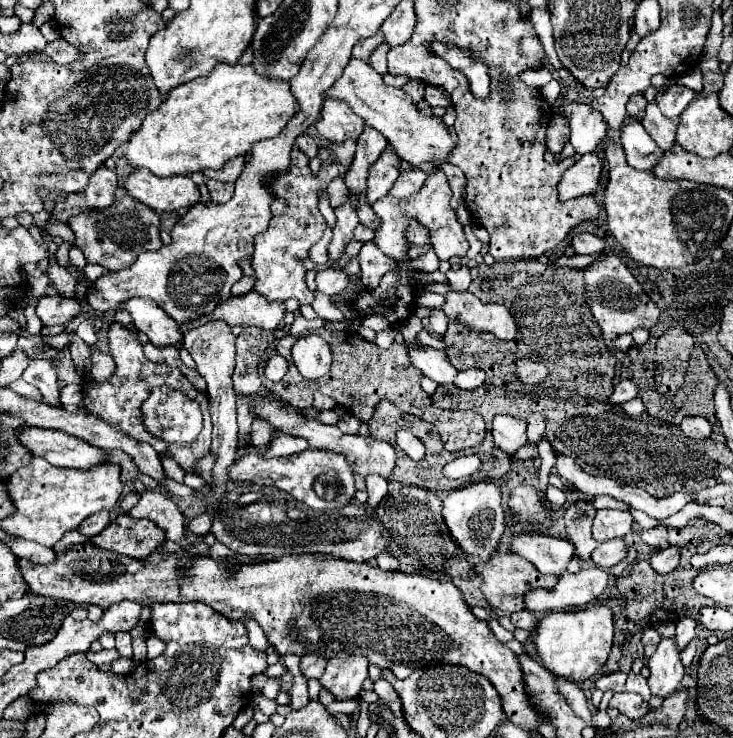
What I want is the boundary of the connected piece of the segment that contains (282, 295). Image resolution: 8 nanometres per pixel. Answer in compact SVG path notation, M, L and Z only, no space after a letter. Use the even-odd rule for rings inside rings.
M297 144L293 146L287 172L277 174L269 180L269 188L273 194L271 222L269 228L255 238L255 252L251 256L251 266L257 276L253 288L255 292L279 302L285 302L287 298L299 298L301 304L313 302L313 292L305 284L307 268L303 266L303 260L309 258L309 248L321 240L327 228L327 222L319 212L319 196L337 176L339 168L333 164L321 168L319 174L313 176L309 168L309 158L299 150Z

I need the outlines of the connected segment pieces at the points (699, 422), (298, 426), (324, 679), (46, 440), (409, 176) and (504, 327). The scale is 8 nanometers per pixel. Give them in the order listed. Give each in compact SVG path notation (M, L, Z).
M687 416L681 422L681 430L689 438L707 438L711 436L711 422L703 416Z
M273 394L271 396L257 396L253 400L253 408L251 412L255 416L261 416L261 418L269 418L269 422L273 422L273 426L281 426L281 432L283 434L293 434L293 436L303 436L309 446L315 450L329 450L329 452L335 452L335 454L343 454L347 458L347 462L353 466L353 472L355 474L361 474L361 476L367 476L367 474L381 474L383 478L389 478L391 470L395 468L395 450L391 444L383 442L383 440L375 440L375 438L363 438L363 436L349 436L349 434L343 434L339 432L337 426L325 426L317 420L309 420L305 416L301 416L299 412L291 412L289 404L287 406L281 406L281 400L275 398Z
M339 652L329 660L327 670L321 676L321 686L331 690L339 700L355 698L367 678L367 666L369 660L365 656Z
M27 426L21 432L21 442L35 454L61 468L83 468L89 470L109 462L109 454L81 438L61 434L57 430Z
M407 170L405 174L401 174L397 178L397 182L393 184L393 188L389 190L391 196L395 198L409 198L413 196L417 190L421 190L423 182L425 182L427 174L423 170Z
M449 290L443 310L449 318L459 318L477 332L493 332L501 340L513 340L517 334L517 324L509 308L501 304L483 304L471 292Z

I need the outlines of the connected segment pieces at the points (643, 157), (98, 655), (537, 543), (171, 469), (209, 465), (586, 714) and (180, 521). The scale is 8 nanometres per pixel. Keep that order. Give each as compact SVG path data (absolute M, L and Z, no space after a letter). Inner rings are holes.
M629 120L621 128L621 142L623 142L625 154L627 154L629 166L633 166L637 170L651 172L663 156L663 150L653 142L653 138L645 132L645 128L639 120L637 122Z
M102 649L99 652L87 652L87 658L95 664L110 664L113 660L117 659L119 656L117 650L113 649Z
M543 534L515 536L511 540L511 550L527 558L533 566L537 566L537 570L541 570L541 574L553 574L553 576L561 576L575 554L571 542Z
M161 456L161 464L163 464L163 470L169 478L177 480L177 482L183 482L185 478L185 470L171 458L171 456Z
M205 454L205 458L199 458L197 460L197 474L205 480L205 484L211 484L211 470L215 466L215 454Z
M557 678L557 686L561 686L561 694L565 694L565 698L569 698L569 706L573 706L575 714L579 718L583 718L585 722L591 722L593 714L589 710L585 692L579 686L573 686L573 682L561 682L561 678Z
M145 490L141 494L141 500L137 502L135 508L131 508L131 516L133 518L149 518L151 522L155 522L161 530L165 530L165 538L171 540L171 542L177 542L183 549L188 549L190 543L188 541L182 541L185 530L185 518L179 510L179 506L165 498L167 494L155 490L155 492L149 492Z

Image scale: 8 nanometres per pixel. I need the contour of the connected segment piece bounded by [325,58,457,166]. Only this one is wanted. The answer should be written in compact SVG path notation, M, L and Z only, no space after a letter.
M351 58L345 66L343 74L335 80L335 84L325 92L325 100L343 100L351 106L351 110L365 120L367 126L379 130L397 150L397 154L409 162L411 166L421 166L423 162L445 164L449 162L449 154L457 146L451 138L447 126L437 116L423 114L413 102L411 96L399 88L387 86L383 76L377 74L367 62Z

